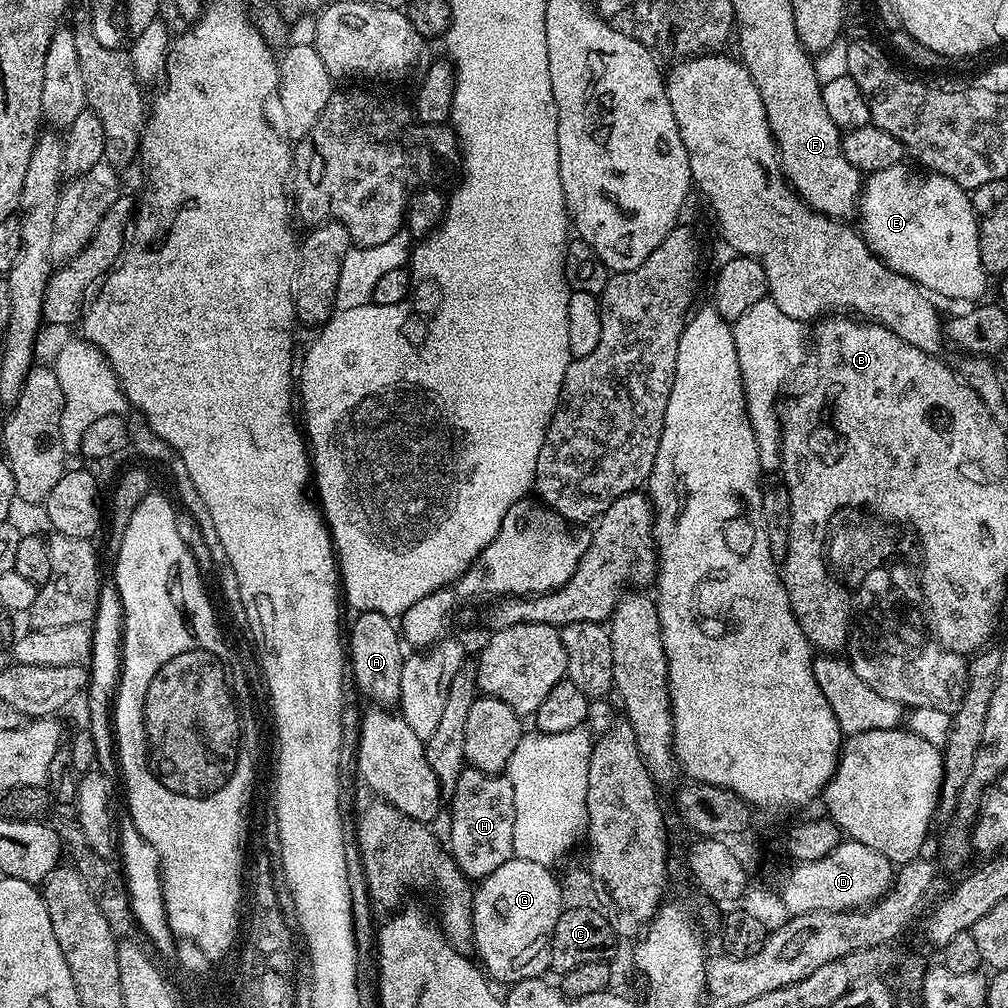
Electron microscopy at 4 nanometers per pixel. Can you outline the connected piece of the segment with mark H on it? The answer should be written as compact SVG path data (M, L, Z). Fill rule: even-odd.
M467 766L458 774L456 788L450 793L452 800L452 829L447 843L453 860L461 874L469 881L486 879L502 862L512 859L514 850L514 786L507 775L483 772Z

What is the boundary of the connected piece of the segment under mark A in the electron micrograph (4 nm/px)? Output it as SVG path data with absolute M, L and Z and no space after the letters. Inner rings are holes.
M362 612L355 617L352 633L346 636L346 656L350 661L350 676L356 679L360 692L376 706L396 706L400 702L402 666L406 659L402 636L393 617L377 612Z

